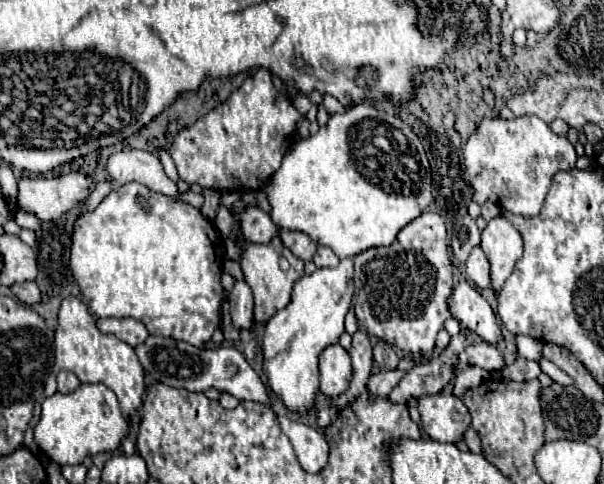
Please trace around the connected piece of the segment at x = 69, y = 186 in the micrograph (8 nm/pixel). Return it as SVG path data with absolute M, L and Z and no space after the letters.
M68 172L54 178L20 178L18 204L42 222L56 220L88 198L92 182L92 176L82 172Z

